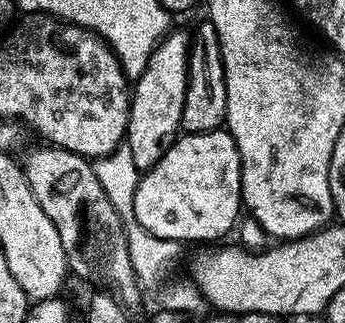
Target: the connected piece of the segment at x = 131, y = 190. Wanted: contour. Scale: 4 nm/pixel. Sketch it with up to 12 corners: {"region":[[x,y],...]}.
{"region":[[124,143],[94,158],[97,183],[121,215],[140,284],[164,279],[180,244],[141,226],[141,170]]}

